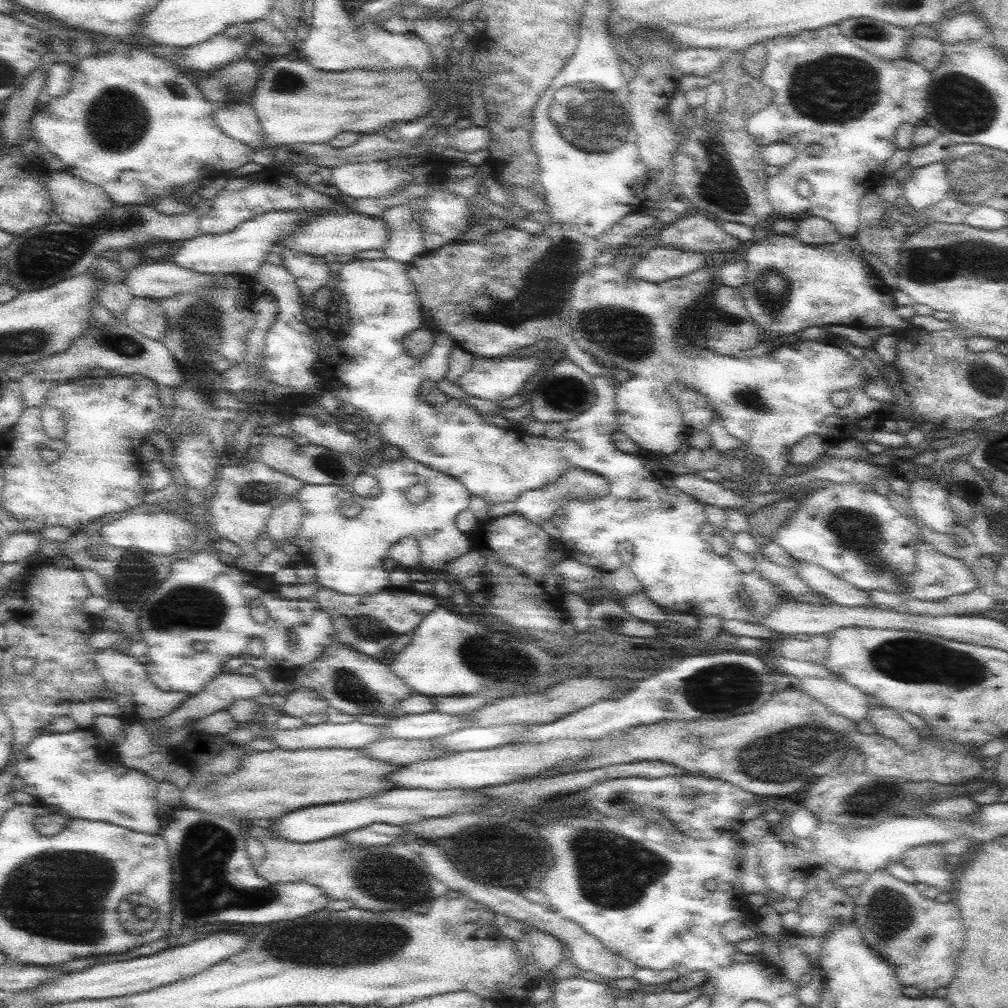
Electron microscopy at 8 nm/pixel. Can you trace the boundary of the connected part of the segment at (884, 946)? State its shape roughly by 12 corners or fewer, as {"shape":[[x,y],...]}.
{"shape":[[876,871],[855,898],[872,951],[918,990],[949,986],[960,907]]}

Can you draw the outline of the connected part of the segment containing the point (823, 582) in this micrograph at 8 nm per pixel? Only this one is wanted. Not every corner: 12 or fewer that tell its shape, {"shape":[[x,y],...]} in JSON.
{"shape":[[797,559],[800,578],[833,603],[872,604],[869,592],[830,570]]}

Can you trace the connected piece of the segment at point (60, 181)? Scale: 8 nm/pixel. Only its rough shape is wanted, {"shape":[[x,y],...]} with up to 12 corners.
{"shape":[[63,168],[47,182],[54,212],[73,225],[111,212],[110,195]]}

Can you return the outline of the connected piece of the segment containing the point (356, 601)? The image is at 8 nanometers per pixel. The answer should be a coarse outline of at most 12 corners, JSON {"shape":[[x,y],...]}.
{"shape":[[388,586],[367,596],[322,587],[336,642],[372,657],[412,633],[434,596]]}

